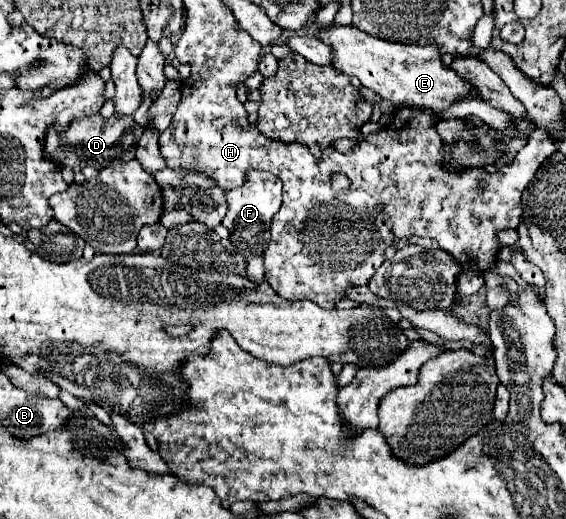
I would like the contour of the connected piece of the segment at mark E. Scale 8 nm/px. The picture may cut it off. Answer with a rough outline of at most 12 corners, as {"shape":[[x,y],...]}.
{"shape":[[323,28],[331,64],[395,106],[445,112],[477,88],[407,46]]}

